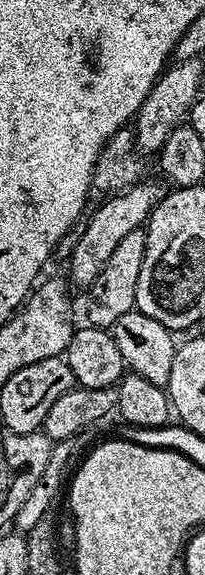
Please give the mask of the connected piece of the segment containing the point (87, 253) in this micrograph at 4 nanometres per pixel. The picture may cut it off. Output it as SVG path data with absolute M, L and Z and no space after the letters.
M138 180L128 186L126 190L106 197L109 199L93 215L91 215L92 213L88 215L89 223L83 226L79 240L67 259L67 265L69 265L67 278L74 287L76 287L75 285L82 286L82 288L92 286L99 276L99 272L103 272L103 264L107 264L107 260L111 260L111 252L115 252L115 247L123 241L123 236L127 236L127 232L142 229L148 223L149 214L161 203L167 190L166 187L163 188L156 186L153 182L145 181Z

